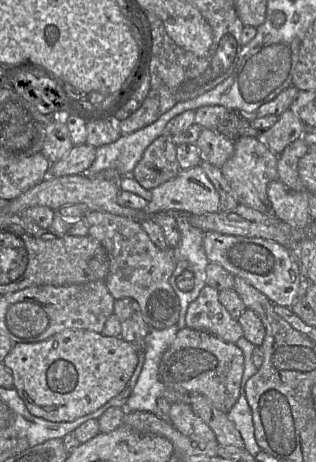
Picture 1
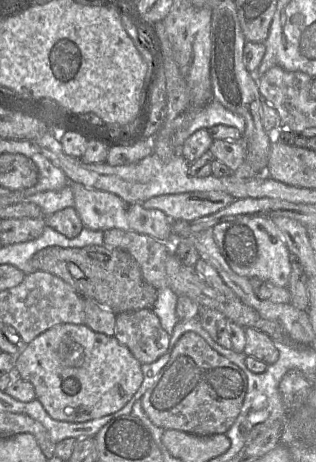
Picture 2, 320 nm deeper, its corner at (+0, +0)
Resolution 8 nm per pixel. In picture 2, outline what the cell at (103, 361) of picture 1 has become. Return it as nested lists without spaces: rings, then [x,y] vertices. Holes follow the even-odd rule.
[[[59,324],[43,332],[15,356],[14,366],[19,377],[34,386],[36,399],[53,419],[72,423],[117,412],[130,401],[143,382],[142,364],[129,349],[114,336],[95,332],[85,324]]]

